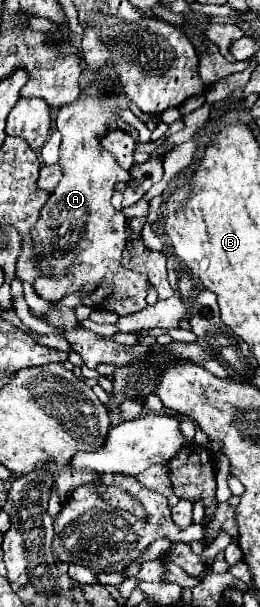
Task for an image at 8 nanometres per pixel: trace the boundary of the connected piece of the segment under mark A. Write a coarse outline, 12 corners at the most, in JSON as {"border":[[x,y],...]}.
{"border":[[109,81],[57,113],[63,179],[31,227],[49,303],[147,307],[121,265],[131,176],[99,141],[119,111]]}

